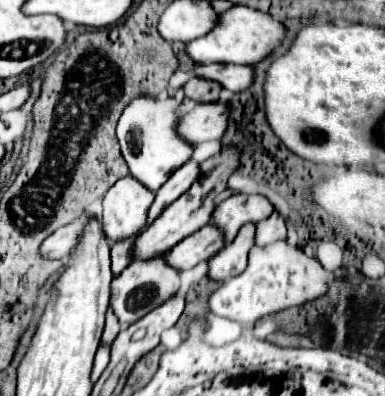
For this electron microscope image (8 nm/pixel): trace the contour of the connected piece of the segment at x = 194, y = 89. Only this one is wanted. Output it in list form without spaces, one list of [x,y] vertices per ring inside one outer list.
[[[192,77],[186,85],[184,85],[186,97],[200,101],[200,103],[214,103],[220,97],[222,85],[204,77]]]

